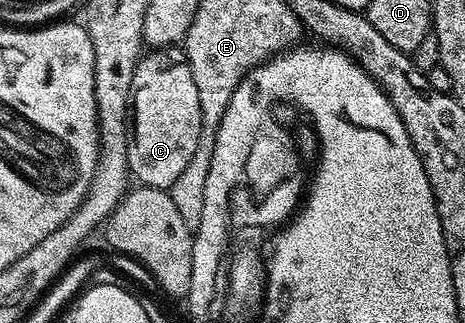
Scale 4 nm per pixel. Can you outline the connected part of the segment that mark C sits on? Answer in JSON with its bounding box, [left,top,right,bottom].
[127,45,201,191]

